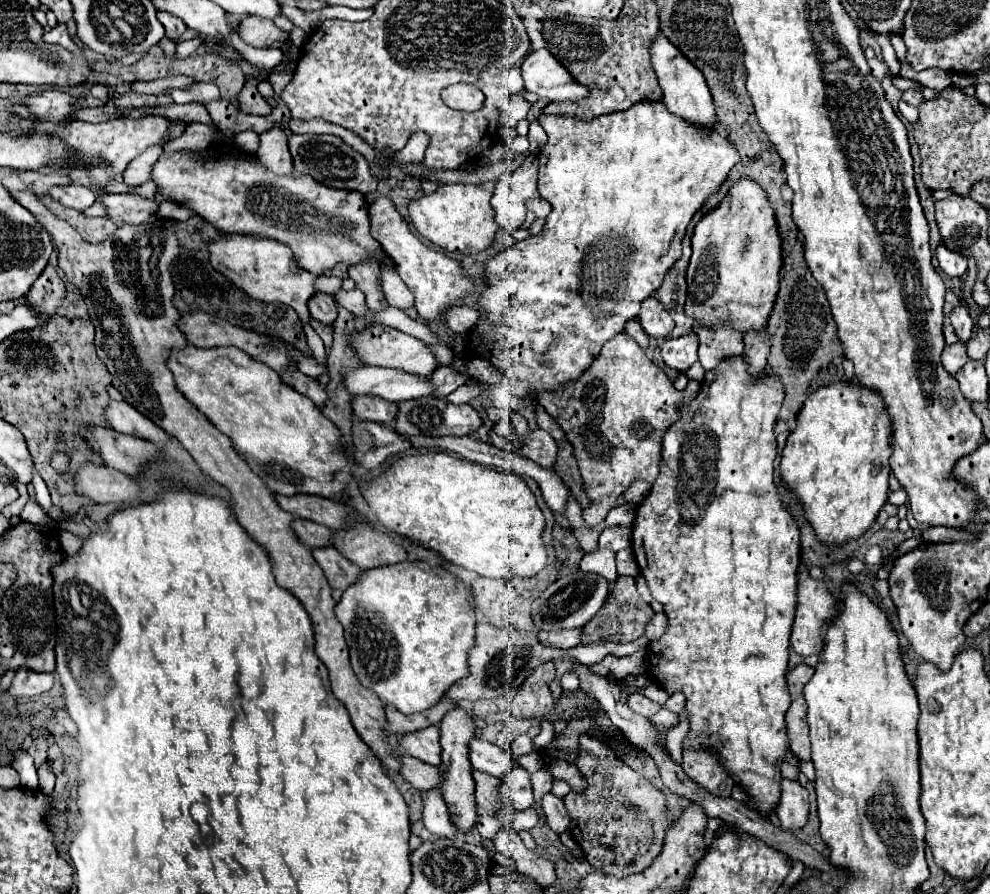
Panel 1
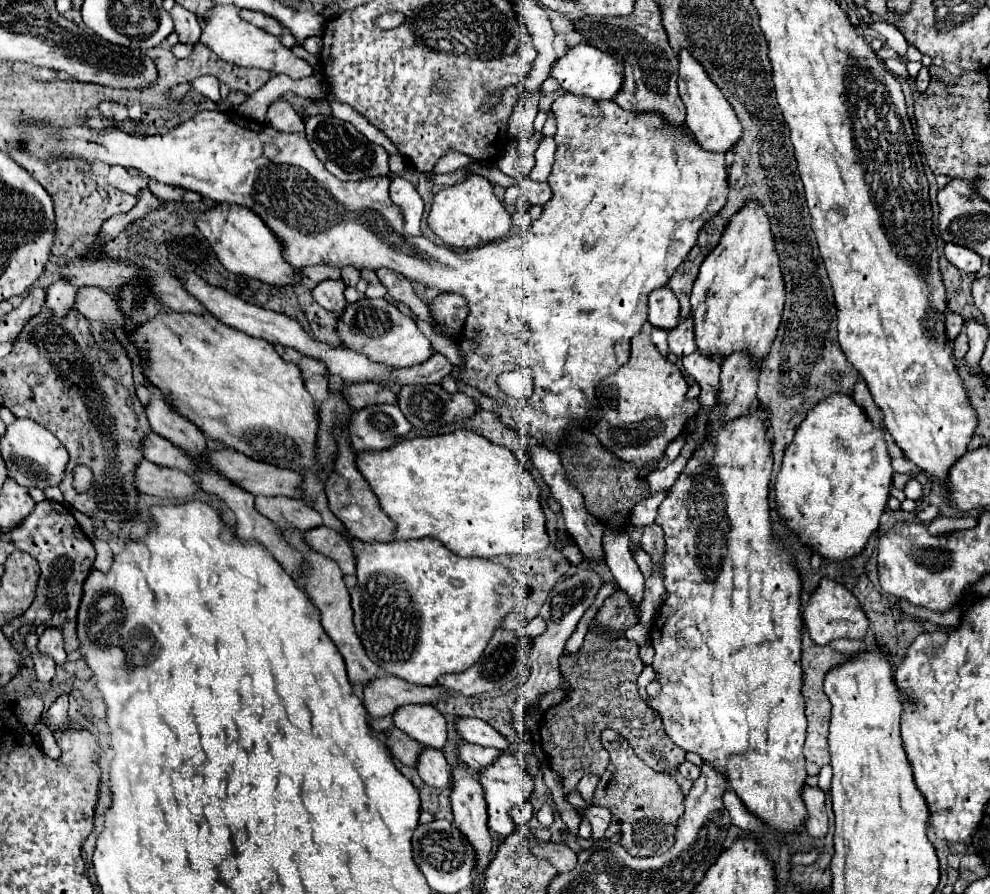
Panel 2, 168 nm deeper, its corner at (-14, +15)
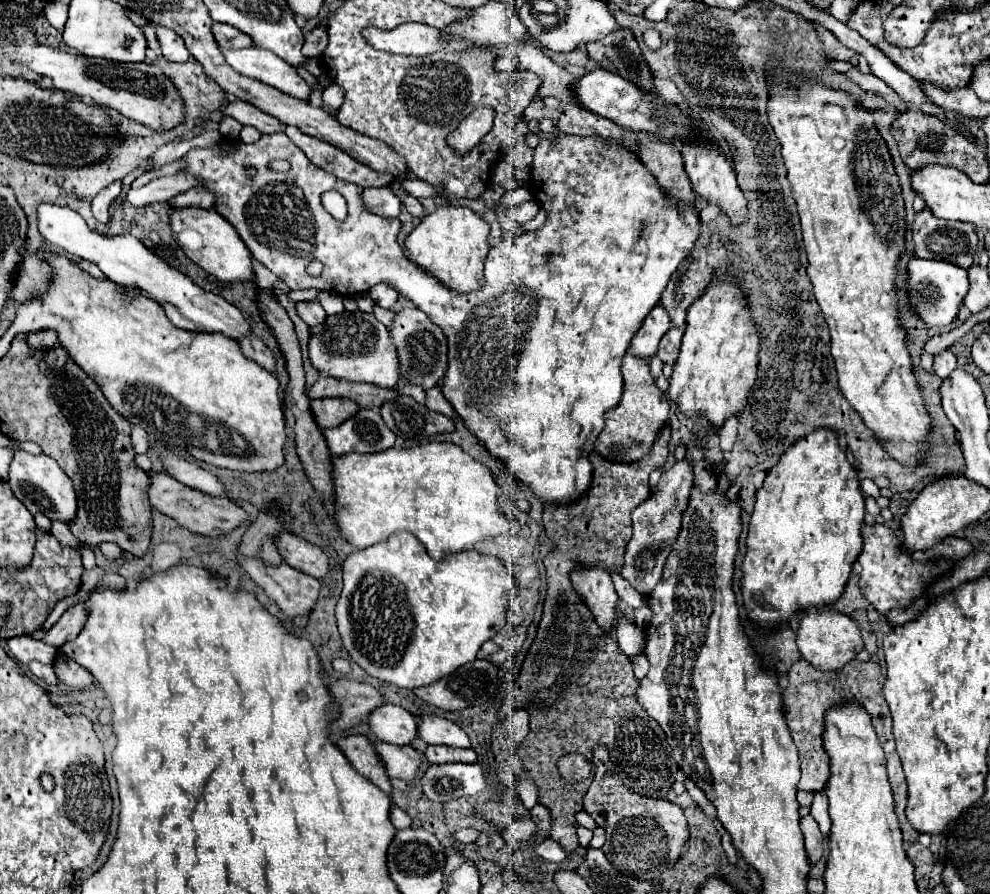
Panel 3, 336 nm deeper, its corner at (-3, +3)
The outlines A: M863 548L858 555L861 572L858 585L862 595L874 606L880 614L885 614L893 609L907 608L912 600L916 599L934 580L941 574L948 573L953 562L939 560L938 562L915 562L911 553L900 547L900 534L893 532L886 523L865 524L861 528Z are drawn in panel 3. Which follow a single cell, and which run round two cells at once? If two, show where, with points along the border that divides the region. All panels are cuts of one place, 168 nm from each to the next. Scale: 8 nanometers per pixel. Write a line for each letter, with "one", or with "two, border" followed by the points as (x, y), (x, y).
A: one

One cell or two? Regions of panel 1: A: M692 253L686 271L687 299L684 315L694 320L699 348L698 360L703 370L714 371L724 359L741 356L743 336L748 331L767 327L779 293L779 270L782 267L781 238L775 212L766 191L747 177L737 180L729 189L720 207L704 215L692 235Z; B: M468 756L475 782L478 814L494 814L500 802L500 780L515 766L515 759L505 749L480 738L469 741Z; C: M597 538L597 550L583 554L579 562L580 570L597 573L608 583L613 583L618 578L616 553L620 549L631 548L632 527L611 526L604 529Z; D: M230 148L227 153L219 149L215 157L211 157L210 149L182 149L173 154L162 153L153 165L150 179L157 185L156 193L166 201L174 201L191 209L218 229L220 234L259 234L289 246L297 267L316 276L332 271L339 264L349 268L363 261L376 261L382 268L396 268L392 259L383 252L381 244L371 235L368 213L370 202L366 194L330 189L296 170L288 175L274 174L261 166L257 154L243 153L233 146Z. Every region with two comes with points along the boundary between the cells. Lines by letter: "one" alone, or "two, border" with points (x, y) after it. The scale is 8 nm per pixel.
A: two, border (697, 326), (723, 326), (725, 324), (744, 333)
B: two, border (472, 769), (484, 771), (500, 779)
C: one
D: one

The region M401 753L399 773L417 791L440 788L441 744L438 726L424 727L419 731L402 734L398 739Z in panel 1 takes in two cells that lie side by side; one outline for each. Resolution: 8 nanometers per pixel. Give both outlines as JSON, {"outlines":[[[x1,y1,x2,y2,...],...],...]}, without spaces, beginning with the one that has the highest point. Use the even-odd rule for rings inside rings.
{"outlines":[[[438,726,424,727,419,731,402,734,398,740,403,753,416,757,428,765,440,765,442,747]],[[403,752,399,753,398,759,401,763,399,773,414,789,423,792,440,788,441,775,438,766,425,764]]]}

